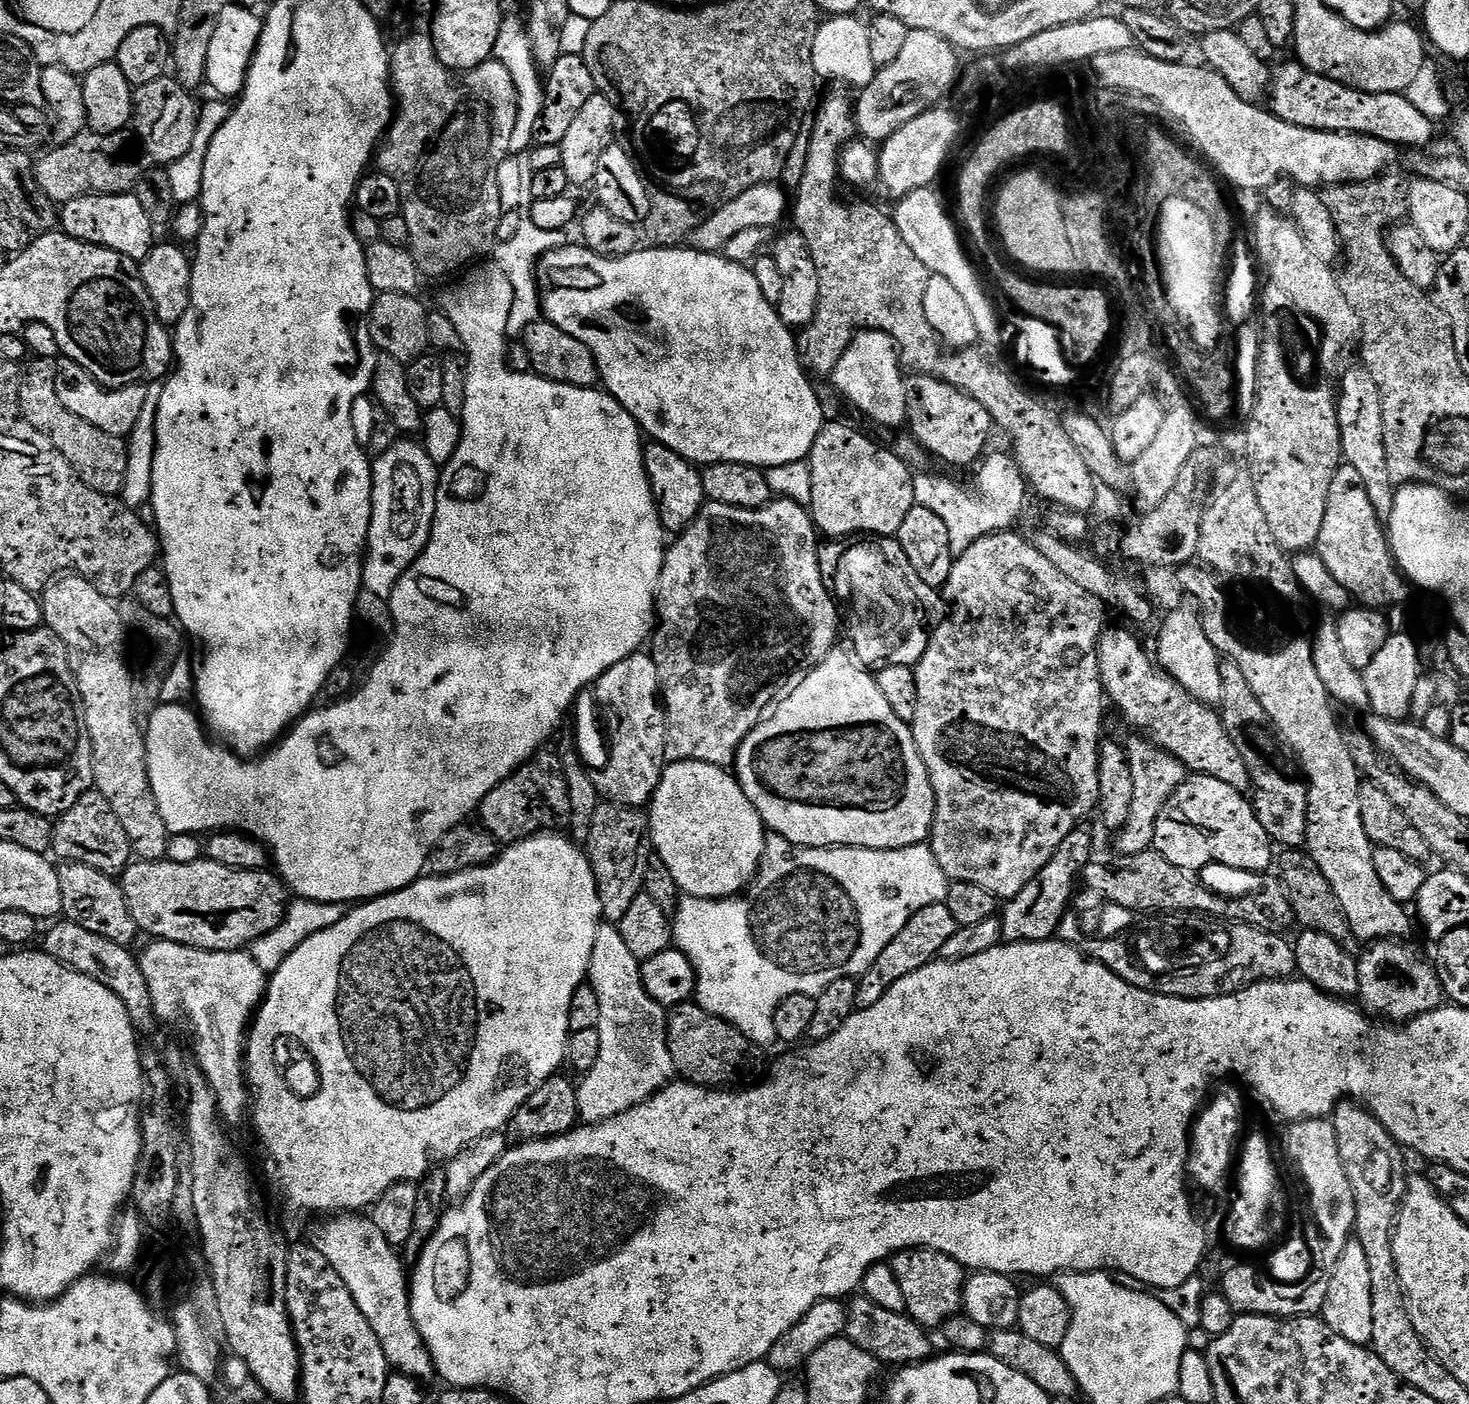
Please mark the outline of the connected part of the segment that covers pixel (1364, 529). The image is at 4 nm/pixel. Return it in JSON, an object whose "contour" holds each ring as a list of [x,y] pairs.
{"contour":[[[1341,463],[1340,469],[1334,474],[1334,482],[1330,482],[1330,494],[1328,495],[1328,501],[1326,502],[1326,518],[1322,518],[1322,534],[1316,539],[1316,548],[1318,549],[1318,555],[1322,562],[1325,563],[1326,568],[1330,570],[1331,574],[1338,580],[1338,582],[1345,587],[1352,598],[1364,606],[1396,606],[1401,603],[1400,599],[1404,596],[1404,584],[1406,585],[1405,577],[1402,575],[1395,556],[1392,555],[1392,547],[1388,544],[1388,533],[1385,525],[1382,523],[1382,517],[1378,515],[1374,508],[1374,502],[1370,500],[1370,494],[1366,492],[1366,482],[1362,480],[1362,474],[1358,470],[1354,470],[1354,466],[1350,466],[1348,463]]]}

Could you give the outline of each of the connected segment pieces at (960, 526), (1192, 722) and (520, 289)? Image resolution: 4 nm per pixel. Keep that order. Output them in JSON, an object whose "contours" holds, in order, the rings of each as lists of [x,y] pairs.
{"contours":[[[[991,452],[983,459],[978,488],[970,488],[933,471],[921,471],[913,480],[916,504],[932,510],[949,527],[951,552],[961,556],[978,540],[1013,527],[1026,504],[1027,477],[1011,453]]],[[[1109,627],[1100,638],[1100,681],[1104,684],[1107,699],[1116,703],[1117,708],[1124,714],[1124,720],[1136,728],[1145,728],[1155,743],[1164,751],[1177,756],[1189,773],[1202,776],[1213,776],[1238,791],[1247,793],[1252,788],[1252,780],[1248,776],[1248,768],[1244,764],[1242,754],[1234,746],[1225,721],[1212,708],[1207,708],[1200,700],[1195,700],[1187,687],[1180,684],[1168,671],[1154,659],[1153,653],[1147,652],[1140,645],[1140,640],[1132,632],[1124,628]]],[[[531,222],[524,225],[495,249],[494,260],[500,269],[510,278],[510,286],[514,286],[514,306],[506,314],[508,320],[502,325],[502,331],[509,341],[516,342],[523,337],[526,326],[535,324],[542,316],[542,288],[538,283],[538,265],[543,256],[554,248],[562,248],[566,243],[564,232],[538,230]]]]}

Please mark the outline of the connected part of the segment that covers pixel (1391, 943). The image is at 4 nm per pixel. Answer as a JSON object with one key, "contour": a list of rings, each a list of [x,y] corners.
{"contour":[[[1404,938],[1378,940],[1367,945],[1364,953],[1359,953],[1356,965],[1358,966],[1358,1000],[1373,1017],[1383,1018],[1388,1022],[1407,1022],[1416,1016],[1426,1014],[1435,1008],[1443,1008],[1446,1004],[1444,987],[1440,981],[1441,973],[1437,965],[1416,944],[1407,944]]]}

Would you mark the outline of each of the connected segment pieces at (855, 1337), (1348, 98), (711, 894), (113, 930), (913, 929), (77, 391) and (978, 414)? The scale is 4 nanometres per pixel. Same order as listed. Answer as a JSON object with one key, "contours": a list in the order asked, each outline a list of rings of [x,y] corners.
{"contours":[[[[863,1294],[857,1295],[847,1305],[847,1311],[847,1339],[862,1346],[862,1350],[866,1350],[875,1360],[879,1360],[881,1365],[907,1366],[932,1359],[934,1349],[932,1349],[932,1340],[928,1337],[931,1336],[929,1329],[922,1327],[911,1316],[894,1310],[882,1310],[882,1306],[870,1302]]],[[[1291,62],[1292,64],[1280,64],[1275,65],[1272,68],[1272,83],[1270,85],[1270,110],[1278,118],[1282,118],[1286,122],[1290,122],[1294,126],[1302,126],[1303,128],[1309,128],[1310,130],[1318,130],[1319,132],[1353,132],[1355,136],[1373,136],[1379,140],[1385,140],[1388,144],[1394,144],[1397,146],[1403,146],[1403,144],[1410,144],[1414,148],[1420,148],[1423,144],[1428,144],[1436,136],[1436,124],[1437,121],[1433,117],[1428,116],[1419,109],[1417,101],[1415,99],[1407,100],[1409,97],[1402,92],[1391,92],[1390,94],[1374,94],[1373,92],[1363,92],[1357,88],[1347,88],[1342,82],[1337,80],[1331,80],[1326,78],[1322,74],[1314,74],[1309,68],[1304,68],[1298,62]]],[[[673,760],[660,779],[658,790],[647,813],[650,844],[655,855],[670,870],[681,893],[702,896],[707,900],[723,900],[741,895],[756,879],[760,860],[764,857],[766,825],[758,810],[746,798],[740,781],[727,767],[698,760]]],[[[64,862],[58,868],[58,886],[62,886],[63,915],[67,919],[78,922],[78,926],[86,926],[86,930],[94,930],[94,934],[102,934],[102,938],[110,938],[110,942],[135,945],[138,935],[136,922],[123,888],[113,877],[94,870],[94,866]]],[[[947,903],[922,906],[922,910],[913,914],[910,922],[906,922],[906,926],[894,934],[894,942],[890,942],[890,946],[886,946],[886,950],[882,950],[882,954],[878,954],[878,958],[874,958],[871,966],[858,977],[857,1009],[874,1006],[874,1002],[878,1002],[878,998],[882,998],[882,994],[886,994],[886,990],[898,982],[898,978],[906,978],[906,974],[914,974],[914,970],[922,970],[922,966],[937,959],[942,946],[946,946],[946,941],[956,933],[957,927]]],[[[67,358],[55,361],[56,385],[58,386],[58,398],[62,398],[62,406],[70,410],[70,414],[78,414],[90,426],[98,426],[98,430],[106,430],[106,434],[129,437],[134,426],[138,426],[138,418],[142,418],[142,410],[150,403],[148,396],[149,385],[131,384],[125,388],[106,388],[96,381],[78,362]]],[[[912,374],[905,379],[904,385],[910,432],[929,453],[936,456],[938,454],[942,459],[949,460],[960,468],[974,463],[977,459],[976,464],[985,455],[984,447],[987,446],[994,427],[994,421],[986,405],[939,376]]]]}

